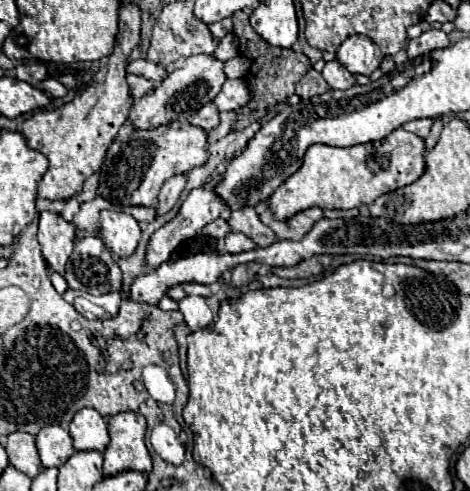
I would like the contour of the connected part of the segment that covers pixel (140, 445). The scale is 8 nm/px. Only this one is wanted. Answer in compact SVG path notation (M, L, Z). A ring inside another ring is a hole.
M118 413L108 419L110 445L104 451L104 475L122 471L152 471L152 459L146 449L146 419L138 413Z

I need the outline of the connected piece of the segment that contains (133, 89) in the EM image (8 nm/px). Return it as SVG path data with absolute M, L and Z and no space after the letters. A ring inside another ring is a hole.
M128 75L128 85L130 85L130 93L134 99L144 97L154 87L152 81L148 81L146 77L138 77L138 75Z

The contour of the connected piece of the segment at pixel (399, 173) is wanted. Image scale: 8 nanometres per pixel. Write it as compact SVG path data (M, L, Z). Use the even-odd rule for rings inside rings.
M402 127L392 131L382 141L354 145L354 147L330 147L312 145L306 151L302 167L288 177L266 201L274 219L286 221L296 213L320 207L320 209L354 209L370 205L384 193L392 193L400 187L414 183L424 173L424 141Z

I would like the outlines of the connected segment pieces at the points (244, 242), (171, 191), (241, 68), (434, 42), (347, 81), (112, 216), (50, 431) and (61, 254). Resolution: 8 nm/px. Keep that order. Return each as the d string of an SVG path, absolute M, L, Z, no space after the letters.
M230 233L224 241L224 253L242 253L242 251L250 251L254 249L256 245L246 237L246 235L240 235L240 233Z
M182 173L182 175L170 177L170 179L162 185L160 195L158 195L160 203L158 203L158 207L156 207L156 213L158 213L158 215L166 215L166 213L176 205L176 201L178 201L182 189L186 187L186 181L188 181L188 175Z
M232 57L232 59L228 59L226 63L224 63L224 75L228 77L228 79L238 79L238 77L244 77L246 75L246 71L248 71L248 67L250 67L250 59L244 59L244 57Z
M430 29L426 33L422 33L418 39L410 39L406 51L408 51L408 57L414 59L418 55L424 55L424 53L430 53L434 49L442 49L442 47L448 47L450 41L448 41L448 35L440 29Z
M336 59L328 61L324 71L322 71L322 77L326 79L326 83L332 87L332 89L350 89L352 85L356 85L356 77L346 71L340 63L336 63Z
M102 211L100 213L100 239L116 257L128 257L136 251L140 241L140 227L132 215Z
M46 425L36 435L36 447L42 459L42 467L60 467L72 453L72 437L60 425Z
M50 211L40 213L38 243L48 267L52 267L60 275L64 275L66 261L74 249L74 231L74 223L60 219L60 215Z

